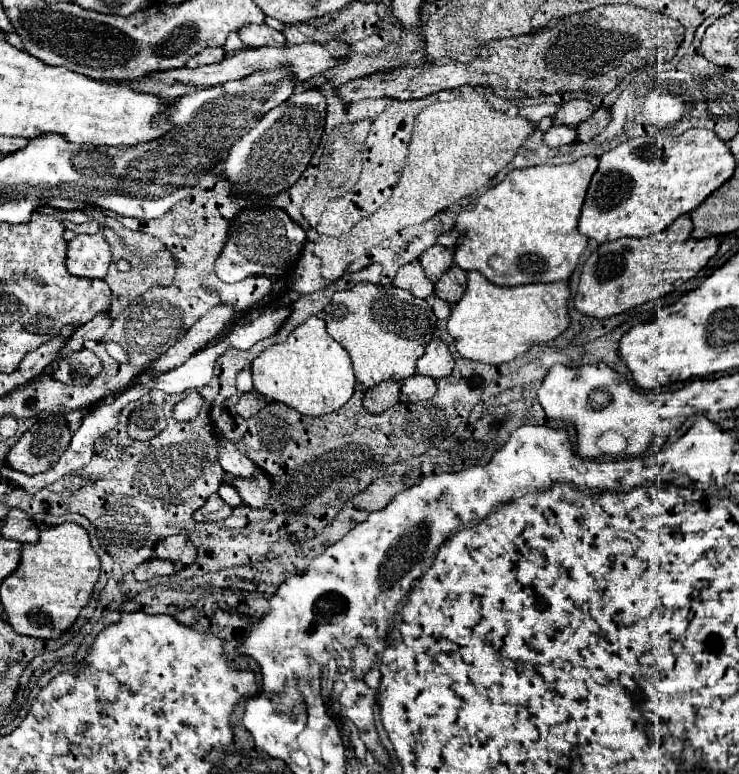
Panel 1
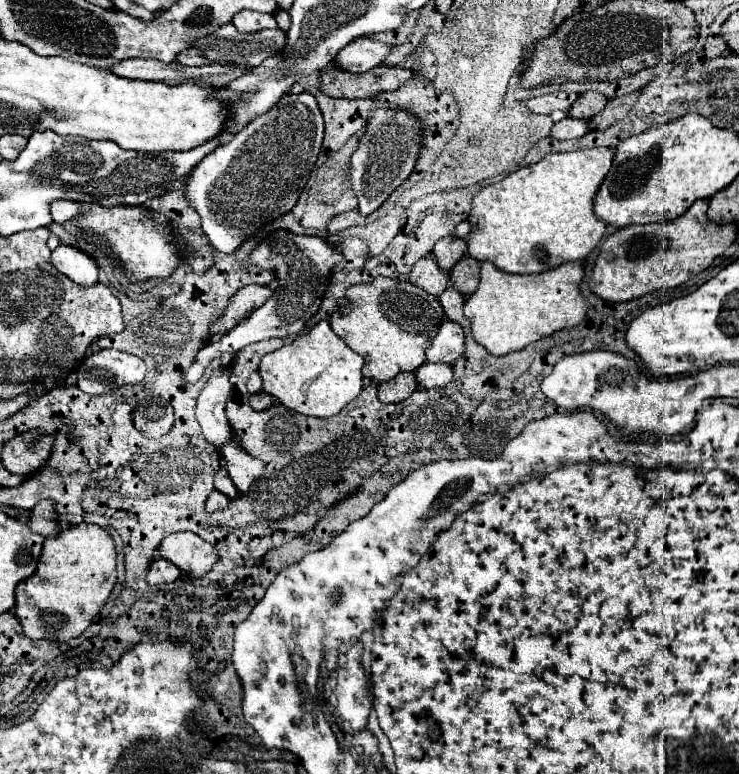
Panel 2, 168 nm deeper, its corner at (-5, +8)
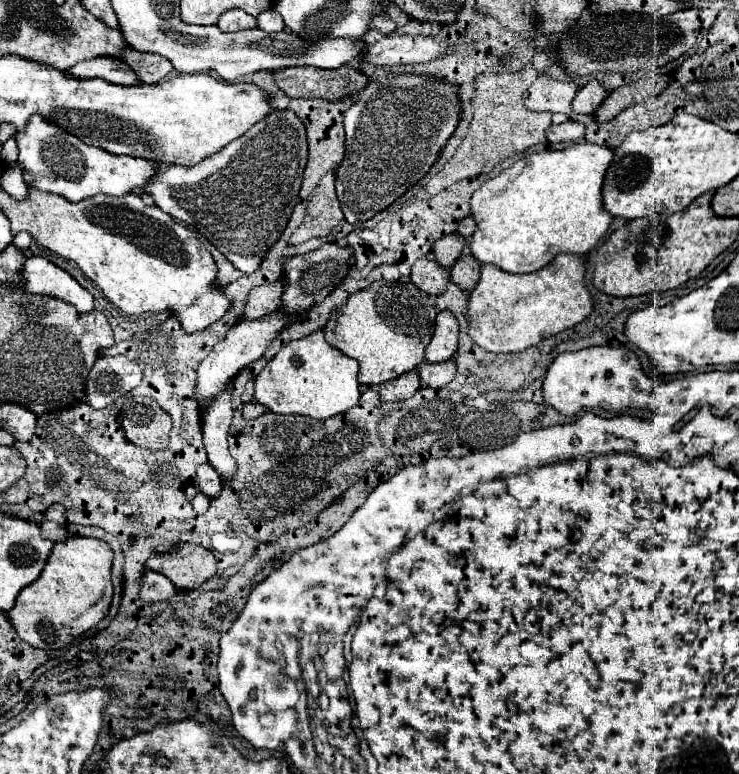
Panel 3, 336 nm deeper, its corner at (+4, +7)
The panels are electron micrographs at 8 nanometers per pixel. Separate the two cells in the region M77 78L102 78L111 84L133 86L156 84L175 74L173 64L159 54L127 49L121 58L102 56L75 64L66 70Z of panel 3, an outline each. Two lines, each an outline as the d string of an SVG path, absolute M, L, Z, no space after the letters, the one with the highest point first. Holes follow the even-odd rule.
M127 49L121 60L132 66L142 84L156 84L175 74L173 64L159 54Z
M112 56L92 58L75 64L73 68L68 68L66 71L77 78L97 77L115 85L133 86L140 83L139 76L132 66L121 58L112 58Z

